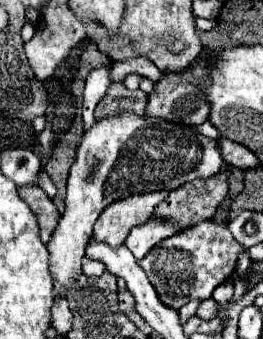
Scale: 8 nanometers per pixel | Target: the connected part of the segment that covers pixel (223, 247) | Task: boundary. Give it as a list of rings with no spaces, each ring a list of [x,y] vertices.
[[[206,220],[178,236],[166,238],[162,244],[154,246],[138,264],[156,288],[160,300],[168,308],[180,310],[190,300],[210,298],[212,290],[234,272],[240,252],[244,252],[244,248],[232,238],[230,230],[224,224]]]

